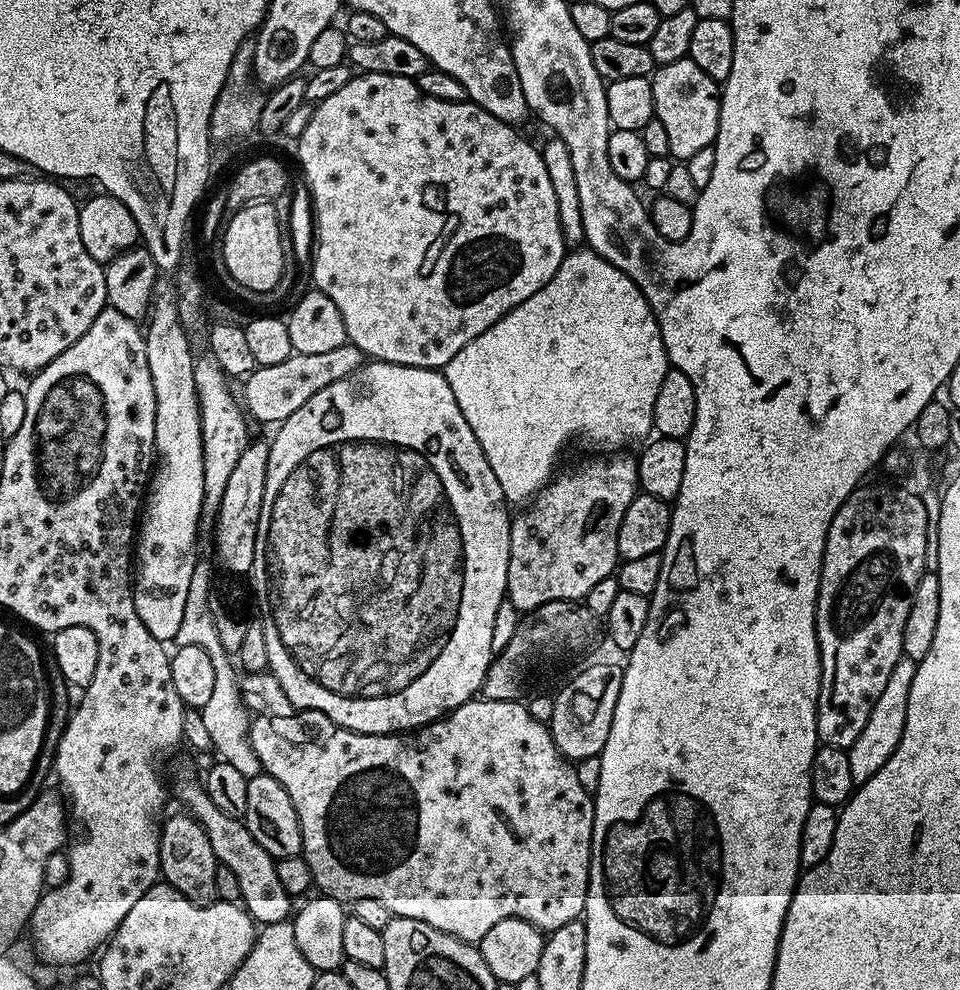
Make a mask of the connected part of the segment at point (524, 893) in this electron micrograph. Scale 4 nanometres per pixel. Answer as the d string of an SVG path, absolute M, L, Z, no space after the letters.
M263 671L243 677L242 680L244 703L248 705L249 713L252 715L250 731L254 754L258 754L261 769L278 782L282 782L286 794L290 794L290 802L294 802L304 843L302 855L310 866L313 885L323 895L332 896L341 902L351 902L358 898L378 898L378 902L383 902L386 910L390 910L393 916L418 918L446 934L469 942L479 942L492 927L498 926L498 922L506 918L525 920L547 934L558 930L558 926L566 926L566 922L574 922L583 917L596 817L594 796L586 790L586 786L582 786L582 782L578 782L573 761L565 760L558 750L551 727L538 722L534 714L530 714L527 703L519 699L473 698L447 716L430 724L423 724L415 730L383 736L336 730L333 731L333 736L326 737L319 744L316 740L303 740L300 737L300 720L296 717L299 716L298 710L282 690L278 678L272 675L271 671Z

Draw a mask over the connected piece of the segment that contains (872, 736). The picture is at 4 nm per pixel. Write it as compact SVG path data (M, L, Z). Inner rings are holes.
M901 656L898 666L890 673L890 682L886 682L882 695L878 702L874 702L874 710L870 710L870 718L866 718L866 727L862 734L853 742L852 747L847 749L850 758L850 774L857 785L865 784L882 766L886 766L886 758L894 754L898 742L902 738L902 730L906 726L906 708L910 702L910 682L914 682L917 661L909 656Z

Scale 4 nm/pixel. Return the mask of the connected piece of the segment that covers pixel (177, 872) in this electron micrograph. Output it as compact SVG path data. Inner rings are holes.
M191 814L184 816L169 815L163 821L160 829L160 875L174 890L178 890L190 902L195 904L210 904L217 899L216 895L216 870L218 861L214 854L214 846L210 846L210 838L206 830Z

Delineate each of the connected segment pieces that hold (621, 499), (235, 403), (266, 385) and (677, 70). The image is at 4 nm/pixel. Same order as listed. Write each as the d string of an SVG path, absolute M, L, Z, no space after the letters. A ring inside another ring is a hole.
M596 454L593 460L585 464L576 464L565 472L557 471L552 479L532 497L530 503L523 510L511 517L512 529L510 530L510 562L508 563L508 591L506 599L522 614L531 614L536 609L546 606L546 602L558 602L559 600L583 601L590 589L602 578L613 575L618 567L618 526L622 526L622 514L626 514L626 506L630 506L632 499L638 495L640 479L636 469L637 457L632 454Z
M209 352L202 354L195 357L194 384L195 392L199 396L203 442L203 508L200 516L200 533L207 536L215 531L215 518L220 511L226 483L239 457L251 443L252 434L248 432L247 415L239 399L234 398L228 386L229 379L218 366L217 359Z
M343 344L329 353L302 354L293 353L290 358L275 366L257 367L251 375L245 377L244 396L242 400L249 415L260 422L281 424L290 414L294 414L299 406L304 405L319 390L330 386L332 382L340 381L352 372L363 367L366 357L353 344Z
M690 59L661 64L651 77L655 117L662 122L669 142L668 156L676 162L687 162L698 150L716 143L720 125L720 94L717 81L710 78Z

